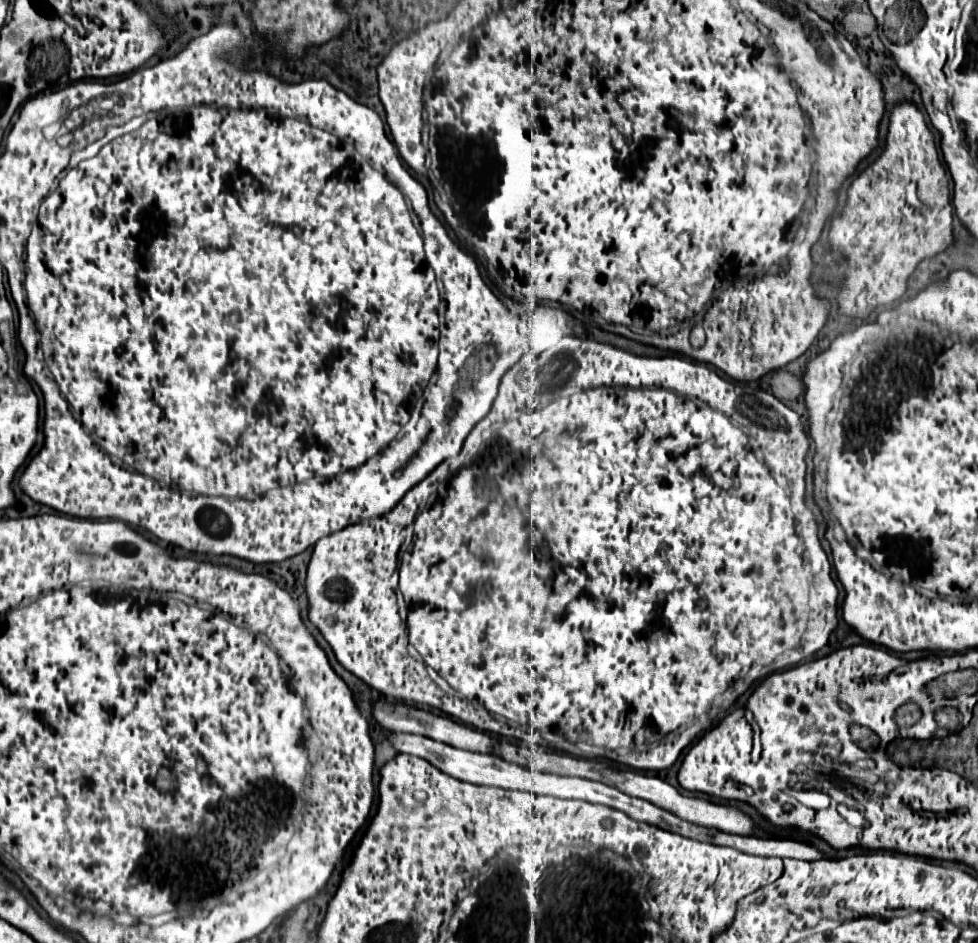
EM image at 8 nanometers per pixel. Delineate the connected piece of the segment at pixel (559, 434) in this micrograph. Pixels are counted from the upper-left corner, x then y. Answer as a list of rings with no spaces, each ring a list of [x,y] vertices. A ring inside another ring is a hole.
[[[572,340],[556,354],[524,354],[522,360],[504,374],[492,410],[476,428],[482,428],[482,444],[476,456],[470,464],[452,472],[448,480],[440,482],[434,504],[420,512],[416,522],[412,523],[416,506],[408,510],[400,500],[382,518],[348,526],[324,536],[314,546],[306,576],[308,620],[320,630],[344,668],[384,696],[414,702],[412,706],[420,708],[436,708],[466,726],[498,736],[520,738],[530,746],[556,748],[578,758],[608,758],[636,770],[664,770],[676,762],[698,732],[708,728],[694,720],[712,708],[716,696],[732,692],[732,700],[736,700],[754,680],[798,664],[828,642],[830,632],[836,628],[838,588],[830,578],[832,568],[820,546],[812,511],[806,505],[805,458],[810,440],[800,416],[776,396],[720,378],[706,364],[692,362],[678,354],[652,358],[632,354],[612,344]],[[396,566],[400,566],[400,592],[408,604],[408,632],[398,616],[396,596],[390,586],[390,576]],[[408,638],[410,644],[416,646],[414,658],[406,650]]]

